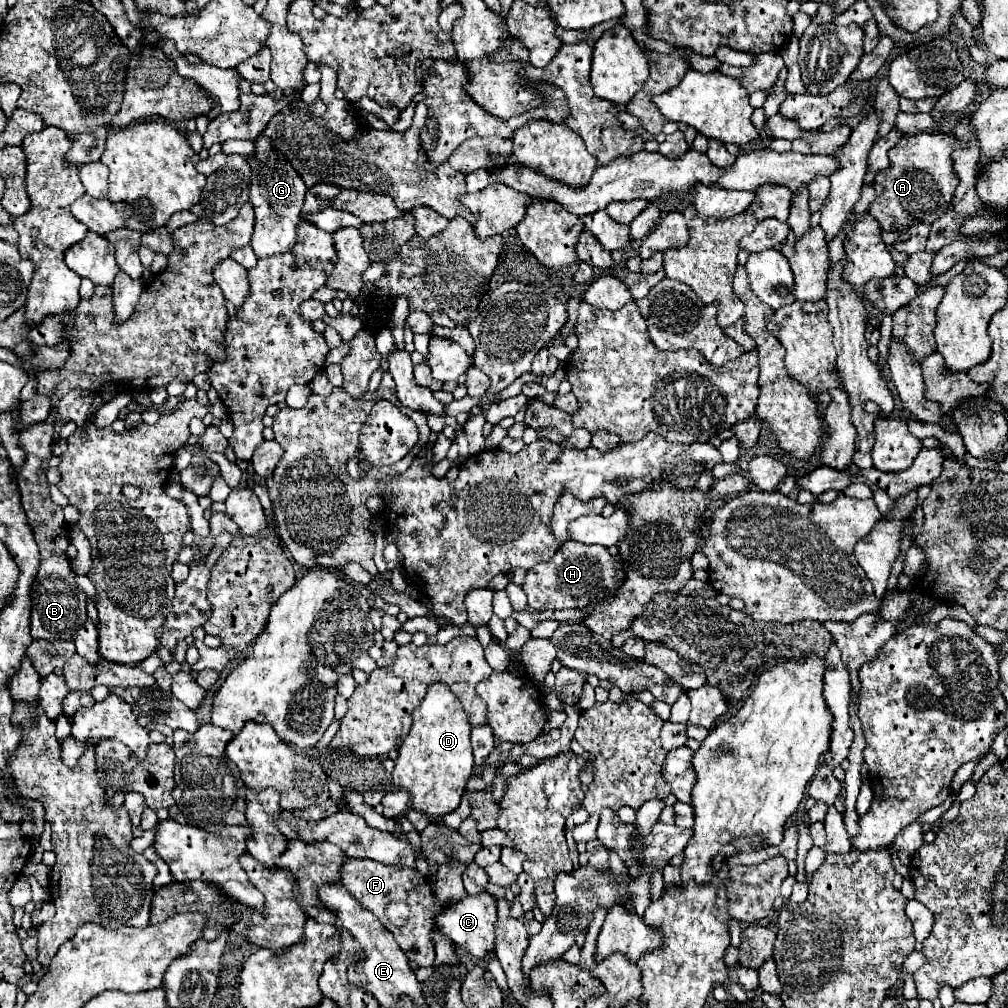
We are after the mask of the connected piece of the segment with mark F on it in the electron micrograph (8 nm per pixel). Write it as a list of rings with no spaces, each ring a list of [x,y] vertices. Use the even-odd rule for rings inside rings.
[[[348,857],[348,861],[342,865],[342,885],[368,911],[372,911],[390,933],[394,933],[394,937],[398,939],[402,951],[412,961],[412,965],[432,967],[432,963],[434,963],[434,945],[430,941],[430,933],[434,929],[434,909],[438,909],[438,907],[436,907],[436,901],[434,901],[432,887],[430,887],[428,879],[424,879],[416,869],[392,867],[392,865],[384,865],[384,863],[370,861],[370,859],[352,859],[352,857]],[[396,899],[404,899],[410,905],[410,919],[406,921],[404,927],[394,927],[386,921],[386,913],[384,913],[386,905],[396,901]]]

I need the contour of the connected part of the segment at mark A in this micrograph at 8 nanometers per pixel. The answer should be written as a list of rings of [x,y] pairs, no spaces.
[[[918,133],[904,135],[890,151],[890,165],[886,171],[878,171],[874,177],[876,199],[870,205],[870,215],[880,223],[884,231],[900,229],[914,223],[930,225],[944,211],[948,211],[954,197],[958,177],[952,167],[952,145],[954,137],[948,133]]]

